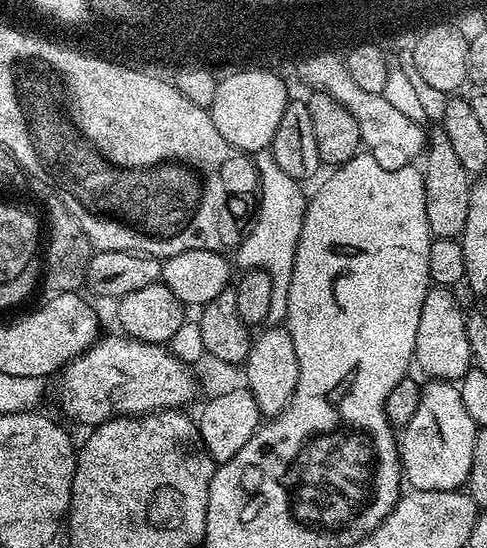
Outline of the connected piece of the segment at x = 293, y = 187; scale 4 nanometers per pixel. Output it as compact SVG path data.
M270 149L254 152L255 167L259 171L257 200L259 212L247 234L240 240L236 248L236 266L242 270L258 270L266 272L273 285L272 298L269 300L267 323L270 326L282 324L288 313L289 285L292 284L293 261L296 257L297 241L300 240L303 218L309 202L308 192L303 192L304 184L300 180L289 177L281 165L273 157Z

